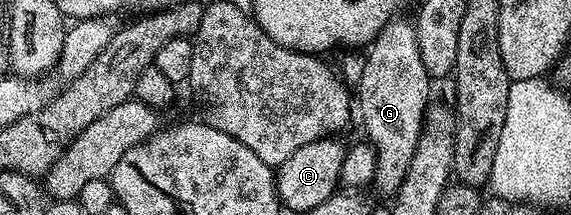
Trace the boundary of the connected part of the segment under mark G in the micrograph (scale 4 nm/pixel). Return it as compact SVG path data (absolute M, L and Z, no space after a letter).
M404 19L391 20L367 45L368 57L360 68L358 116L364 119L367 143L372 144L376 151L375 187L388 194L395 193L406 178L418 146L424 114L430 107L428 95L432 92L433 84L426 66L422 66L415 23L411 19Z

